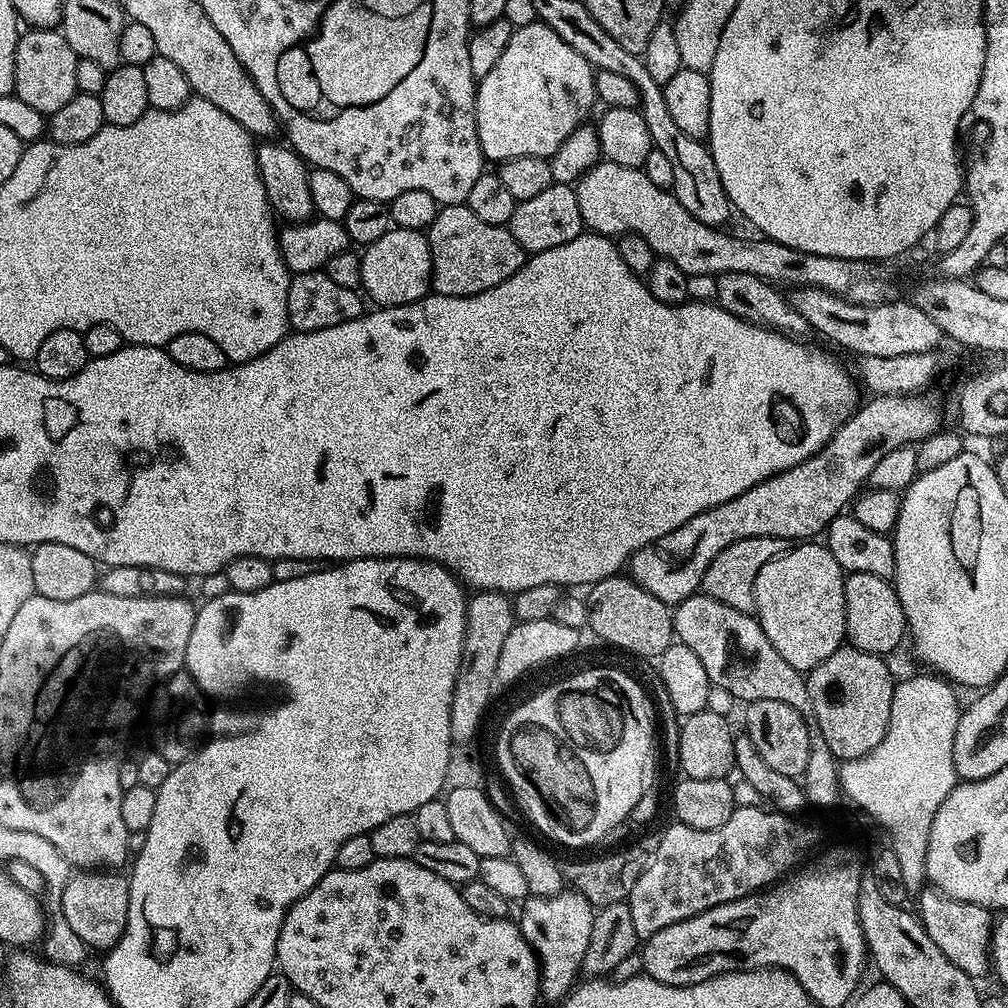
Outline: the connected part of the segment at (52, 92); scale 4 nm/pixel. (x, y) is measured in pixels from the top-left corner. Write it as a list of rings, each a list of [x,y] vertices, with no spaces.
[[[32,28],[21,35],[14,54],[14,95],[34,106],[34,110],[51,114],[62,110],[70,98],[76,96],[77,56],[70,50],[70,42],[56,28]]]

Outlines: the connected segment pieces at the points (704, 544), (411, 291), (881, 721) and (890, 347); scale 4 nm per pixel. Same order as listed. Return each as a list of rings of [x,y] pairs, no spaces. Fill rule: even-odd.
[[[913,394],[911,396],[878,396],[873,395],[869,404],[861,403],[856,411],[849,416],[848,421],[836,431],[832,437],[822,446],[822,450],[818,450],[810,458],[806,458],[804,462],[798,462],[798,466],[790,466],[788,470],[782,470],[778,474],[774,474],[770,478],[766,478],[762,482],[758,482],[758,486],[750,486],[750,490],[746,490],[746,494],[738,494],[738,498],[730,498],[730,502],[722,502],[718,506],[714,506],[705,512],[694,514],[694,518],[690,518],[690,522],[682,522],[682,526],[678,526],[678,530],[670,530],[670,534],[666,534],[662,538],[658,538],[654,542],[650,542],[646,546],[642,546],[638,551],[630,557],[630,568],[632,564],[631,579],[635,580],[638,586],[642,586],[642,590],[650,590],[650,594],[654,594],[654,598],[658,598],[662,602],[666,602],[669,606],[675,606],[683,602],[684,599],[690,598],[692,595],[701,591],[704,575],[710,566],[710,562],[714,562],[714,558],[726,546],[730,546],[734,542],[742,542],[742,538],[762,538],[763,536],[777,536],[789,542],[808,542],[827,529],[828,523],[834,517],[841,515],[856,499],[858,493],[865,487],[869,474],[874,470],[874,466],[878,466],[881,458],[886,458],[886,454],[890,454],[890,450],[896,450],[902,446],[917,445],[921,440],[926,439],[930,434],[941,431],[940,412],[927,400],[927,395]]]
[[[395,226],[388,229],[378,242],[367,245],[363,249],[360,261],[362,262],[362,288],[373,305],[386,308],[397,308],[403,304],[412,304],[423,296],[429,295],[432,287],[432,255],[428,245],[428,237],[418,230],[406,230]]]
[[[841,646],[834,650],[834,654],[830,654],[830,658],[826,658],[826,662],[818,662],[818,666],[806,674],[810,699],[814,702],[814,715],[837,761],[862,758],[870,754],[878,742],[882,742],[890,722],[894,687],[888,662],[883,656]]]
[[[792,288],[790,299],[794,310],[806,318],[809,329],[821,332],[832,344],[857,352],[857,357],[898,358],[898,354],[931,352],[942,340],[938,322],[929,318],[911,299],[893,298],[884,304],[855,304],[821,288]]]

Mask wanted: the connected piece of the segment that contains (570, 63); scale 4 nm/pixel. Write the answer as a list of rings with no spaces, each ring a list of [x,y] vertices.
[[[539,22],[530,26],[522,26],[515,29],[510,38],[510,43],[506,45],[506,50],[502,50],[502,58],[498,58],[491,69],[490,74],[486,74],[486,78],[482,78],[476,85],[476,125],[478,126],[478,142],[482,146],[482,154],[485,161],[503,162],[510,158],[522,158],[523,156],[543,156],[550,158],[558,150],[558,146],[562,146],[562,142],[566,142],[566,138],[570,138],[570,134],[574,134],[574,130],[579,128],[581,124],[589,119],[588,111],[591,110],[592,104],[597,103],[596,98],[596,78],[594,69],[591,64],[586,62],[586,58],[582,58],[582,54],[578,54],[578,50],[574,50],[566,42],[562,42],[562,38],[558,38],[558,34],[554,34],[554,30],[550,30],[550,26]]]

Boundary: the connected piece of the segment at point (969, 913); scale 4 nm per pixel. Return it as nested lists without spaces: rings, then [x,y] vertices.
[[[931,886],[919,889],[920,897],[914,905],[915,911],[920,917],[920,925],[930,934],[930,942],[958,966],[966,975],[973,978],[989,975],[990,972],[990,949],[992,946],[992,929],[994,916],[989,909],[978,906],[974,902],[962,902],[955,900]]]

